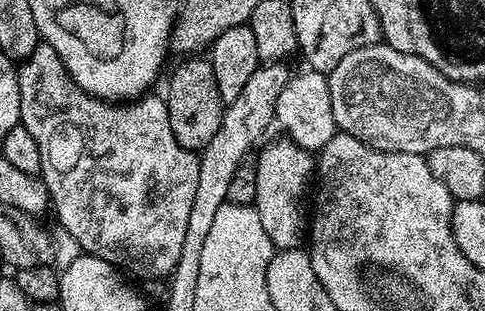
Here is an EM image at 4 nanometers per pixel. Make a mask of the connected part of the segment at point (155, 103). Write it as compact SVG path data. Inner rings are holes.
M41 44L25 61L19 62L16 78L20 92L20 124L34 135L42 151L44 186L48 188L51 212L60 225L81 245L85 254L95 254L136 277L167 278L176 269L182 245L186 243L186 225L190 207L198 191L200 158L174 139L170 131L168 103L163 96L145 95L131 103L113 103L90 95L66 71L66 63L54 47Z

